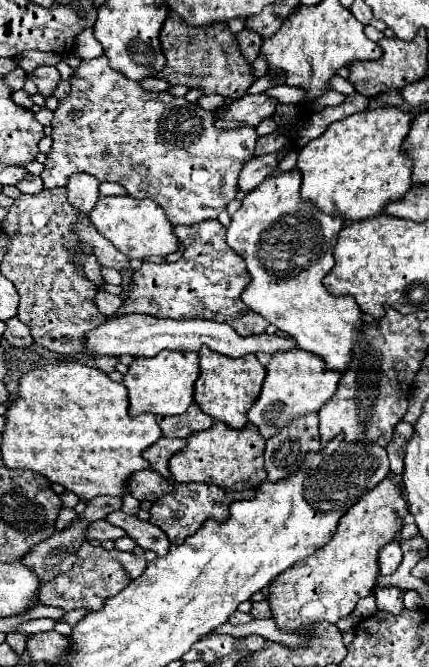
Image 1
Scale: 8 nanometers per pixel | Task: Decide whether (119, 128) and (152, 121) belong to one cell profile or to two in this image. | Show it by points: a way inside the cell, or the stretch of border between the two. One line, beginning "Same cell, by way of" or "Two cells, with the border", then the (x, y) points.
Same cell, by way of (143, 125)

